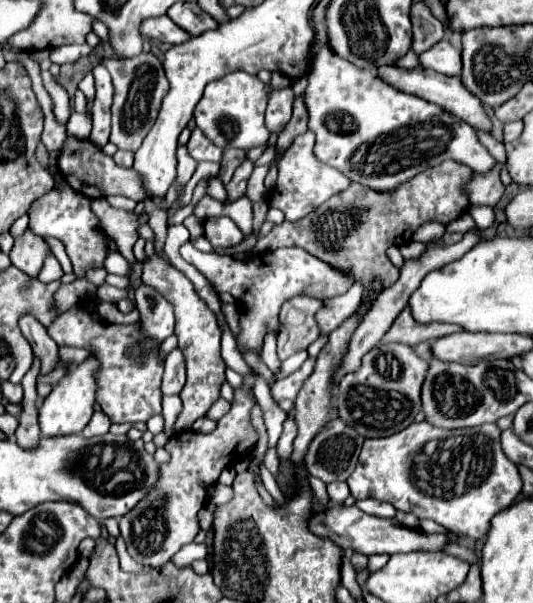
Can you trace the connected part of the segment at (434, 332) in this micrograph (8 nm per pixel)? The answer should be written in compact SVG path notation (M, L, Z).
M409 306L397 316L397 320L393 322L393 326L389 328L389 332L383 336L381 342L401 342L407 346L417 346L419 342L427 342L427 340L435 340L441 336L447 336L451 332L459 332L463 330L461 326L451 326L451 324L441 324L441 322L431 322L431 324L419 324L415 322L415 318L411 318L411 310Z

